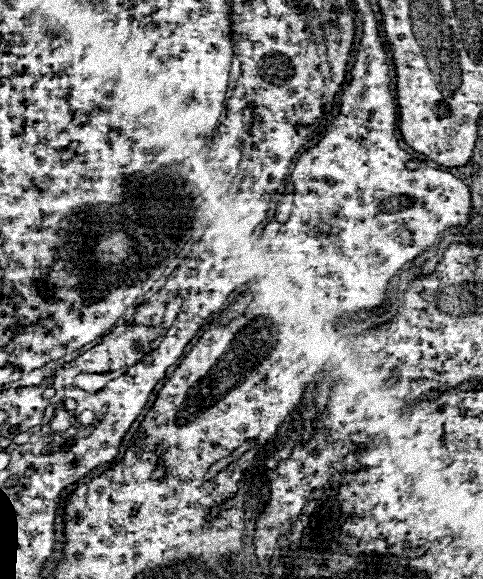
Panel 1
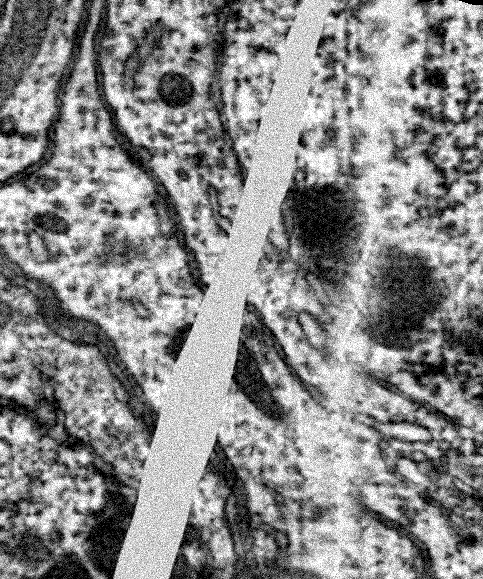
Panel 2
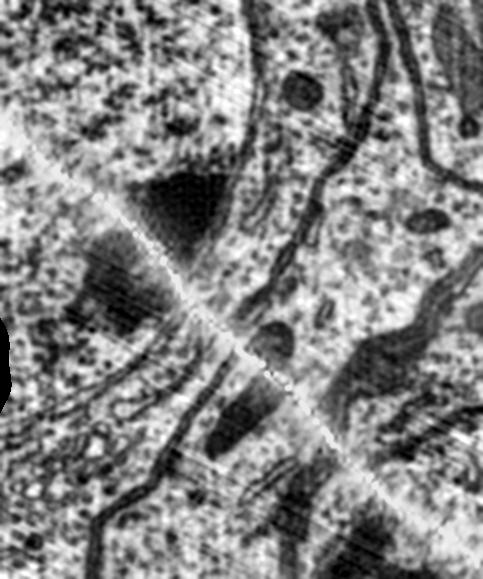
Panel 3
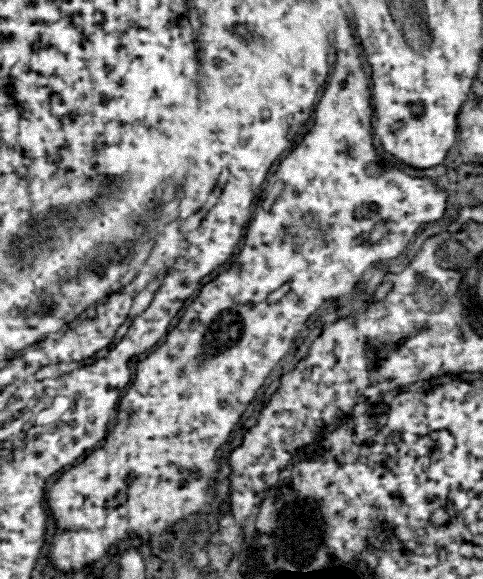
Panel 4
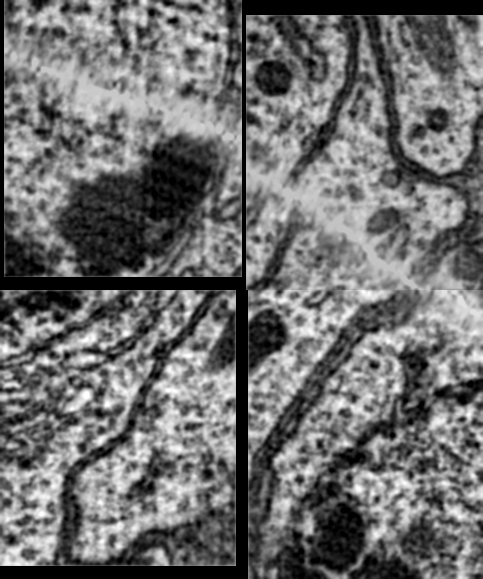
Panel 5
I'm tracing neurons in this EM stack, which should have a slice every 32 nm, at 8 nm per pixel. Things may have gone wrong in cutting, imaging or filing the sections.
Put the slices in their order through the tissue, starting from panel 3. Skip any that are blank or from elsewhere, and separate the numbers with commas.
3, 1, 2, 5, 4

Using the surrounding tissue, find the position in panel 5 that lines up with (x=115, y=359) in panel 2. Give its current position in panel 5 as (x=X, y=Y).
(x=342, y=348)

